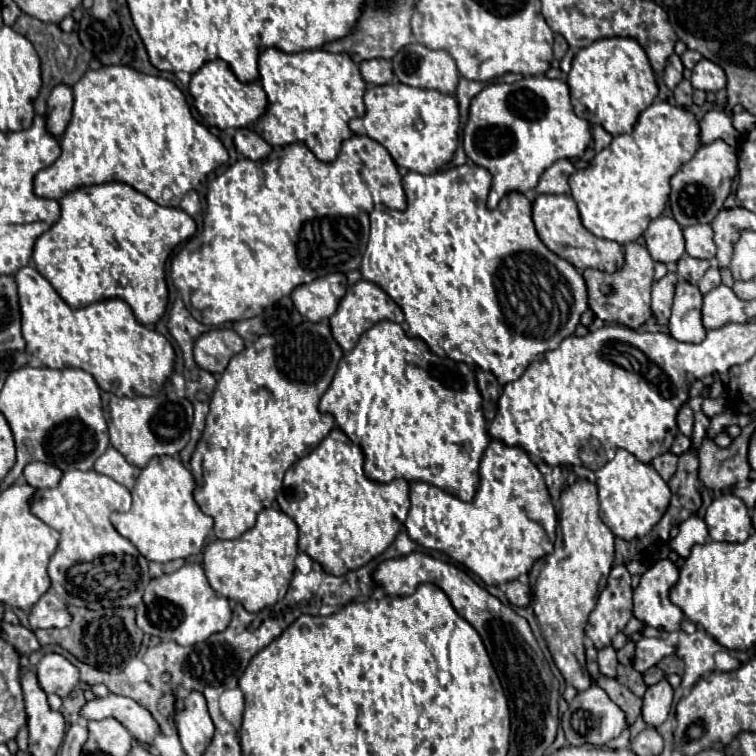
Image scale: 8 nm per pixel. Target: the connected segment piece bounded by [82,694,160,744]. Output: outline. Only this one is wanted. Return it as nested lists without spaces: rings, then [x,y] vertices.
[[[110,694],[106,698],[86,702],[86,706],[82,708],[82,716],[86,720],[102,720],[112,716],[120,724],[124,724],[128,732],[142,744],[154,744],[154,738],[160,736],[160,726],[152,718],[152,714],[126,696]]]

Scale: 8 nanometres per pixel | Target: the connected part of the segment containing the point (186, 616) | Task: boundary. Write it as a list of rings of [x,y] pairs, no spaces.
[[[184,564],[172,574],[150,580],[142,604],[136,606],[136,624],[142,632],[162,640],[174,640],[180,646],[204,642],[212,634],[226,630],[230,616],[232,610],[228,606],[228,598],[214,594],[200,564]]]

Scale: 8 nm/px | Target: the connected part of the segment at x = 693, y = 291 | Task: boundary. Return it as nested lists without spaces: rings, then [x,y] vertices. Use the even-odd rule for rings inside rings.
[[[678,282],[672,316],[668,320],[670,334],[680,342],[702,342],[706,338],[706,328],[702,326],[700,310],[702,310],[702,294],[698,286]]]

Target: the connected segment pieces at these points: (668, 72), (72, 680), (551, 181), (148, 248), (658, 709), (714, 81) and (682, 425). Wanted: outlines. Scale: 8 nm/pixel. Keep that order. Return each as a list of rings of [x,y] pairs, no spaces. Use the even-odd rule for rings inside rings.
[[[672,54],[666,62],[666,68],[664,68],[664,82],[670,90],[674,90],[676,84],[682,80],[682,70],[684,70],[682,60],[676,54]]]
[[[46,654],[36,666],[36,678],[46,694],[58,694],[60,698],[66,698],[80,682],[78,668],[60,654]]]
[[[558,160],[550,168],[544,170],[538,186],[534,188],[538,194],[568,194],[568,178],[574,174],[576,168],[568,160]]]
[[[106,182],[78,188],[74,192],[64,194],[60,206],[60,220],[36,240],[32,256],[36,270],[54,286],[54,290],[70,308],[84,308],[106,298],[120,298],[130,304],[140,324],[156,324],[168,304],[168,288],[164,274],[166,258],[180,242],[194,236],[194,220],[180,208],[158,206],[148,196],[136,192],[132,186],[122,182]]]
[[[666,676],[654,684],[654,686],[648,686],[646,694],[644,694],[644,706],[642,706],[642,716],[646,720],[646,724],[650,726],[658,726],[666,720],[670,708],[672,708],[672,686],[670,682],[666,680]]]
[[[702,58],[694,70],[692,70],[692,78],[690,78],[692,86],[704,92],[718,92],[726,86],[726,74],[720,66],[716,66],[714,62]]]
[[[684,404],[684,406],[680,408],[680,412],[678,412],[678,428],[680,428],[680,432],[682,432],[684,436],[688,436],[688,438],[690,438],[690,434],[692,434],[692,424],[694,424],[692,410],[690,410],[688,404]]]

